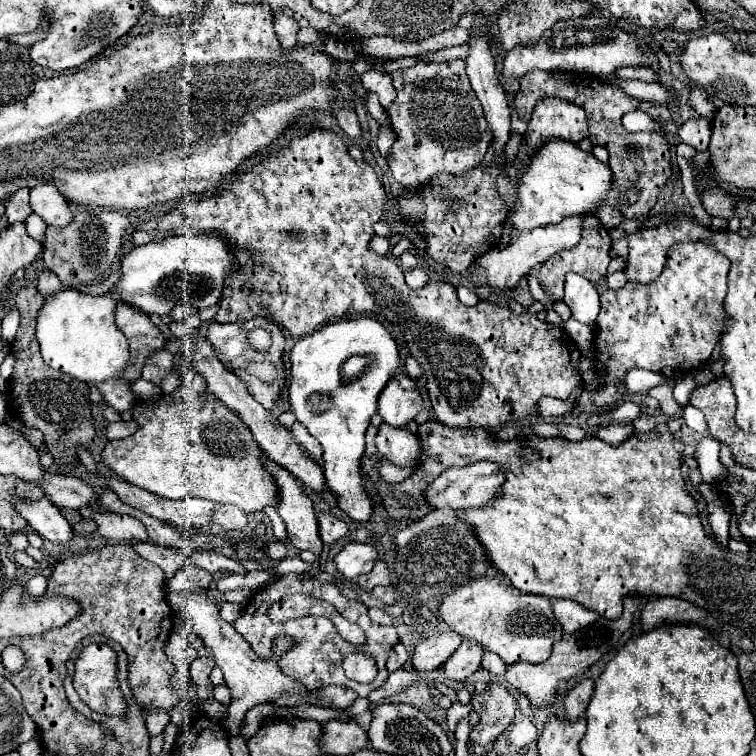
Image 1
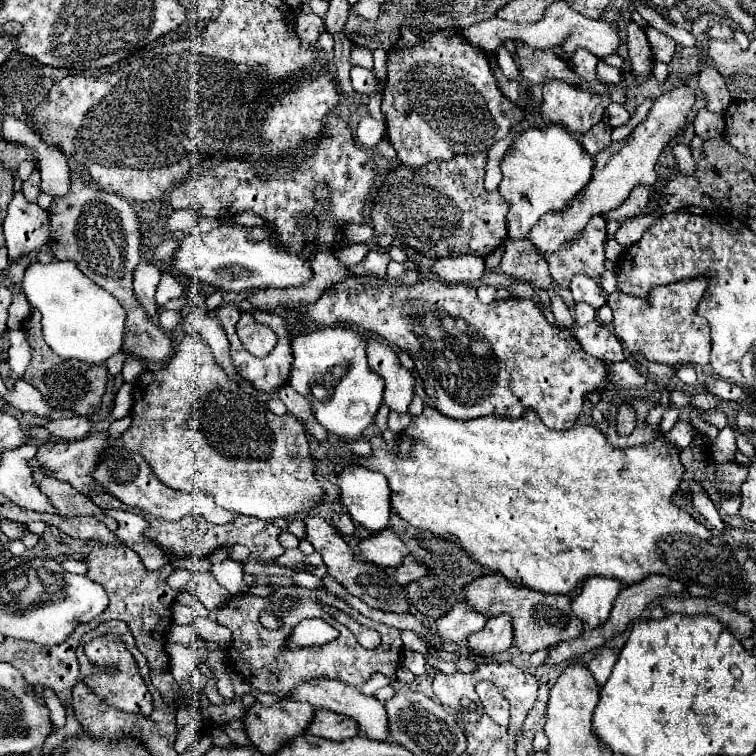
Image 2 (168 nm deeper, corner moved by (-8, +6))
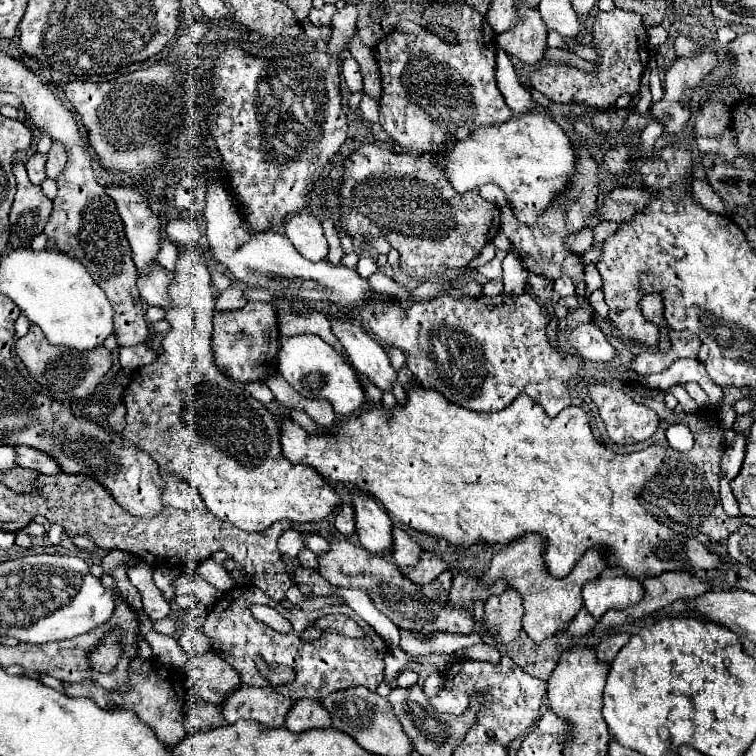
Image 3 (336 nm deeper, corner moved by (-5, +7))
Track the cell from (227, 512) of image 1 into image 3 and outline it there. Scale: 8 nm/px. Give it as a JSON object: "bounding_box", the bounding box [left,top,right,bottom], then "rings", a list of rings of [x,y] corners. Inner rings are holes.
{"bounding_box":[161,474,207,512],"rings":[[[163,474],[161,476],[165,480],[165,494],[163,494],[163,502],[167,506],[175,506],[175,508],[183,508],[183,510],[197,510],[197,512],[207,512],[201,494],[189,486],[185,480],[177,478],[177,476],[169,476]]]}

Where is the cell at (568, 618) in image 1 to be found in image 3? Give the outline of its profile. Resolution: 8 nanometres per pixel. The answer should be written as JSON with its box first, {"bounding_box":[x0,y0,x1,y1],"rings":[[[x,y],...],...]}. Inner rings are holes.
{"bounding_box":[583,576,643,620],"rings":[[[599,576],[583,586],[585,610],[599,620],[609,608],[627,608],[637,604],[643,598],[643,586],[639,580],[631,580],[629,576]]]}

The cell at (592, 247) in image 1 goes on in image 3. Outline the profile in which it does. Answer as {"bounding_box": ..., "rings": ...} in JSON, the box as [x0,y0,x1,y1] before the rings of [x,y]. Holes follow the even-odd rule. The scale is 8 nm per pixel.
{"bounding_box":[501,146,597,296],"rings":[[[579,146],[577,150],[577,174],[569,182],[569,194],[567,188],[555,198],[555,202],[545,210],[545,214],[539,216],[535,226],[525,226],[519,220],[515,220],[511,208],[503,208],[501,214],[501,232],[513,242],[515,250],[519,252],[525,268],[537,276],[543,276],[547,280],[557,280],[561,276],[569,276],[573,284],[577,286],[577,296],[585,296],[585,274],[583,274],[583,256],[579,254],[579,266],[577,256],[571,254],[565,246],[565,238],[583,230],[589,220],[597,214],[597,164],[587,148]]]}

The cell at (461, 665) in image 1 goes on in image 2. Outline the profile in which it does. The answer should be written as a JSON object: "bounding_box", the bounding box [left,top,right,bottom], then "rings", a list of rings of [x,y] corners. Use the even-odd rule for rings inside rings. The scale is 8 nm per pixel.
{"bounding_box":[468,613,514,657],"rings":[[[502,613],[490,617],[482,631],[472,633],[468,637],[468,649],[480,653],[482,657],[492,657],[494,653],[510,649],[512,641],[514,641],[512,617],[508,613]]]}

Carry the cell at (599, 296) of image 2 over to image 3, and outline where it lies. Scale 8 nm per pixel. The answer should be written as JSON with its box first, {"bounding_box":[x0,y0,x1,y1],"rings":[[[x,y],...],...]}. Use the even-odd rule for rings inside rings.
{"bounding_box":[553,278,575,302],"rings":[[[559,278],[553,282],[553,300],[555,302],[563,296],[569,296],[569,294],[575,294],[575,284],[569,278]]]}

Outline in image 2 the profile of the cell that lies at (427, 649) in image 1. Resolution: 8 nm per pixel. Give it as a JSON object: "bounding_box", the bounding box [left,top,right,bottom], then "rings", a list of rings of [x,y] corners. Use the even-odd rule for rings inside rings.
{"bounding_box":[436,601,488,643],"rings":[[[460,601],[444,617],[436,621],[436,629],[442,635],[442,639],[460,643],[468,635],[480,631],[486,625],[486,621],[488,621],[488,615],[478,613],[476,609],[472,609],[472,605],[468,605],[466,601]]]}

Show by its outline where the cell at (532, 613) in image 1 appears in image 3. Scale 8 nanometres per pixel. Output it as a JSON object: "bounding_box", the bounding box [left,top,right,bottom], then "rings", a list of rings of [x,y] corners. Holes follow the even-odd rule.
{"bounding_box":[481,534,607,642],"rings":[[[537,534],[523,536],[519,540],[513,540],[503,550],[499,550],[493,556],[487,572],[483,572],[483,576],[481,576],[481,582],[485,586],[491,586],[499,580],[505,580],[507,588],[515,590],[523,598],[523,608],[525,608],[523,630],[533,642],[541,642],[545,638],[551,638],[567,628],[567,624],[575,618],[575,614],[583,607],[583,582],[597,578],[603,572],[603,566],[607,566],[603,560],[603,554],[597,548],[591,548],[585,552],[585,556],[579,560],[579,564],[575,564],[575,568],[571,570],[569,576],[557,580],[557,578],[547,574],[541,554],[543,554],[541,536],[537,536]]]}

